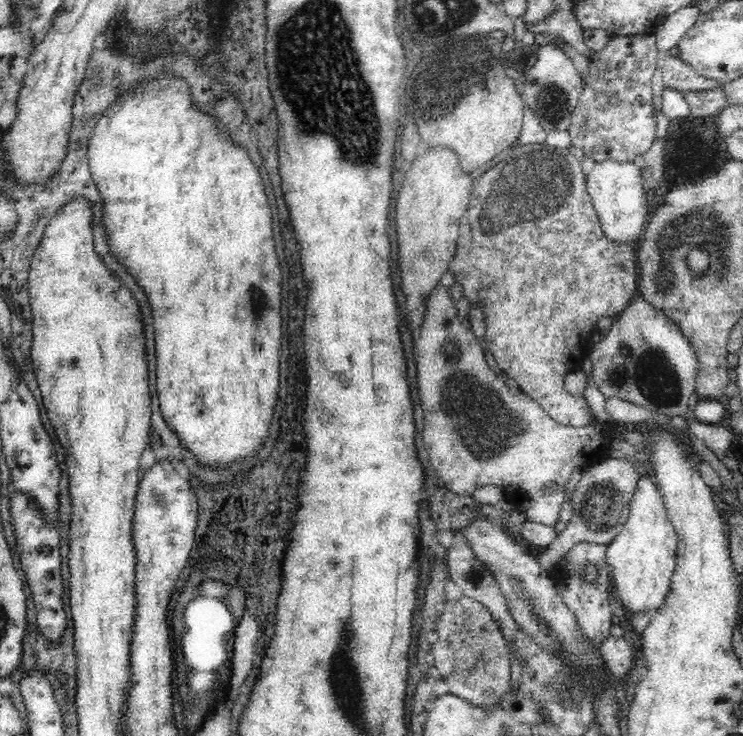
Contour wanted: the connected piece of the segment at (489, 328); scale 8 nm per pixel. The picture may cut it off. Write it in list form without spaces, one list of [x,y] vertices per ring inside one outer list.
[[[536,144],[532,152],[522,154],[520,158],[512,160],[502,160],[494,168],[486,170],[480,177],[473,179],[473,188],[470,194],[468,210],[461,216],[459,224],[459,237],[457,240],[457,251],[450,261],[447,270],[450,270],[456,278],[456,282],[462,286],[464,298],[468,298],[472,304],[482,304],[484,314],[486,314],[486,349],[492,352],[494,359],[498,363],[500,370],[504,372],[504,378],[509,382],[516,380],[519,390],[532,397],[542,408],[546,410],[558,423],[570,425],[571,427],[586,426],[591,419],[592,412],[587,400],[568,393],[564,389],[564,378],[570,372],[582,369],[582,364],[591,351],[592,336],[597,329],[596,322],[600,318],[610,316],[616,318],[617,315],[629,306],[636,294],[636,249],[628,243],[616,243],[616,241],[606,236],[602,224],[598,220],[596,209],[594,208],[591,196],[587,191],[587,180],[580,176],[578,172],[578,160],[576,166],[568,162],[566,156],[570,151],[554,150],[556,152],[556,162],[552,156],[546,156],[546,144]]]

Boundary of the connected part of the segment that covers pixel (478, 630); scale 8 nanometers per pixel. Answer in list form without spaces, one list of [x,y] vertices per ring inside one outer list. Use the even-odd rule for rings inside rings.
[[[462,596],[458,600],[446,599],[445,608],[439,616],[438,642],[432,648],[431,663],[438,669],[440,677],[448,685],[448,693],[454,693],[470,703],[482,704],[482,707],[495,707],[507,692],[510,675],[512,674],[512,656],[509,654],[504,632],[486,605],[470,596]]]

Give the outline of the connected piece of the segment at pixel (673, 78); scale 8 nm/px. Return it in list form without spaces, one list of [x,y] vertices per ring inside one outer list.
[[[660,53],[657,58],[658,70],[662,72],[663,84],[666,87],[678,88],[678,91],[702,92],[702,90],[714,90],[723,88],[723,84],[716,80],[699,76],[679,57],[672,57],[667,53]]]

